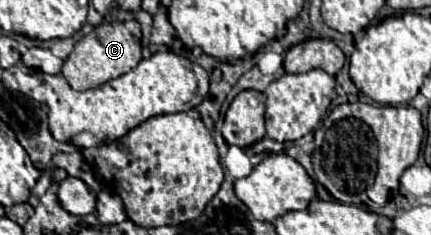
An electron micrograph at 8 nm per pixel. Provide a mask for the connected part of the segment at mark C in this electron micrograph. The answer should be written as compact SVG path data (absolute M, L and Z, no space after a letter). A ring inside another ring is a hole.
M136 20L125 22L102 23L90 35L82 37L68 59L64 61L62 75L76 91L86 91L92 87L100 87L110 79L116 79L128 73L142 59L141 26Z

